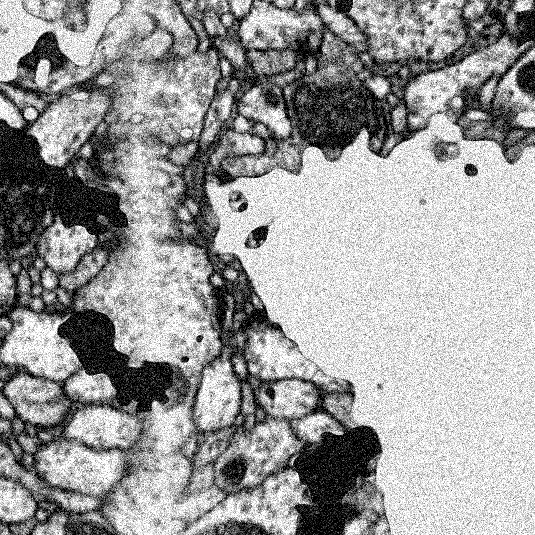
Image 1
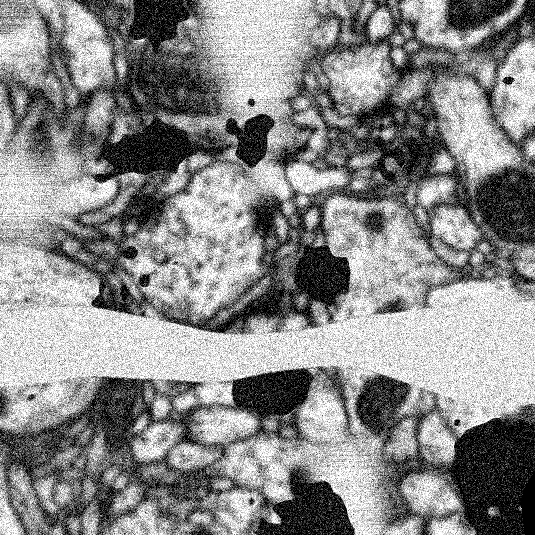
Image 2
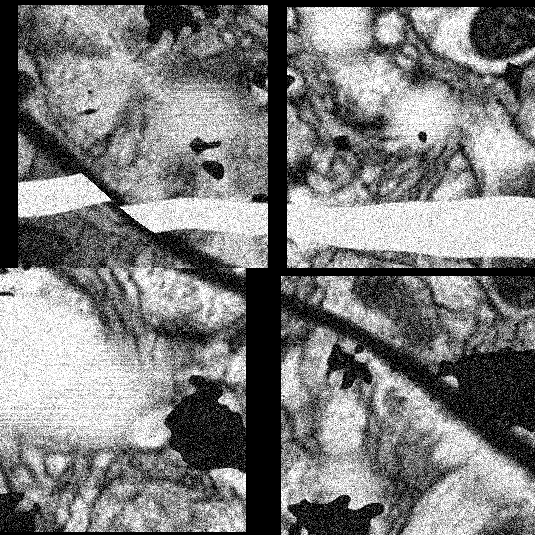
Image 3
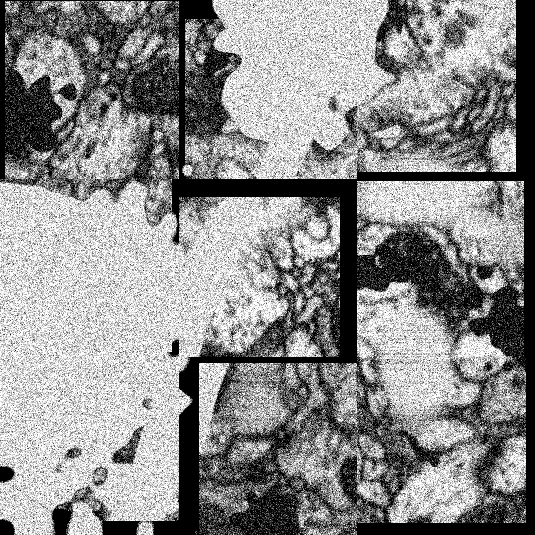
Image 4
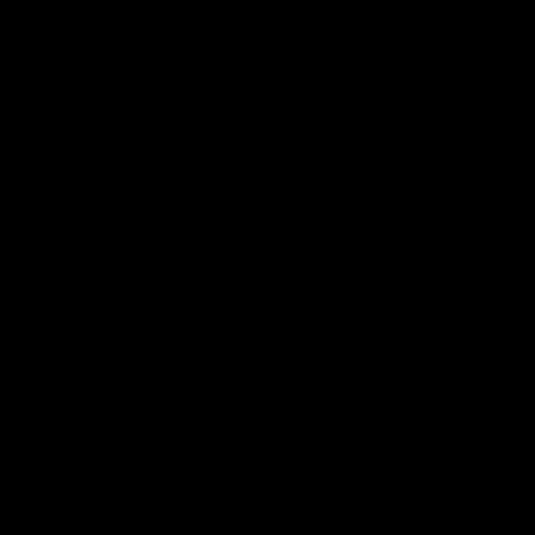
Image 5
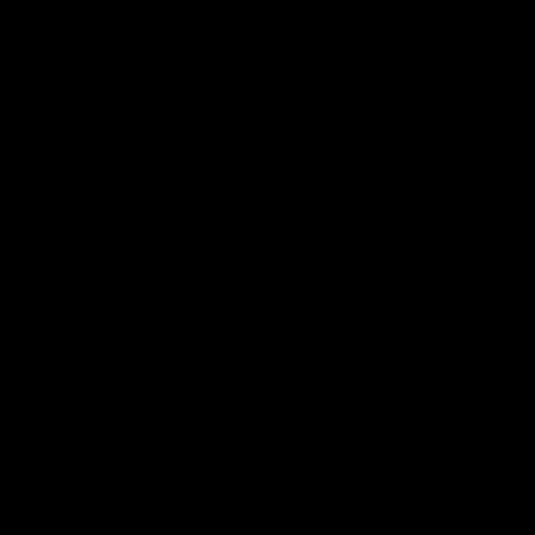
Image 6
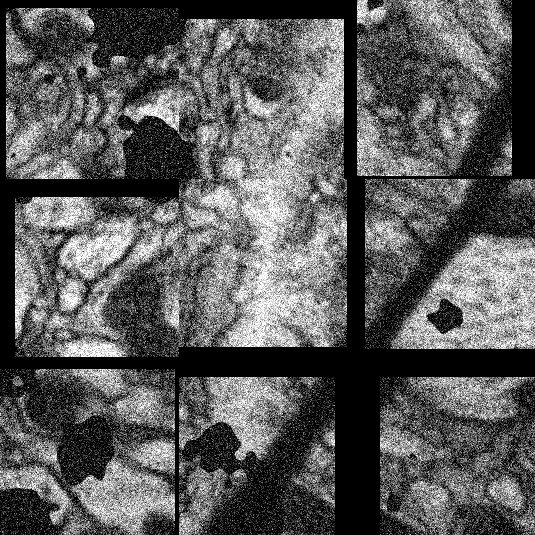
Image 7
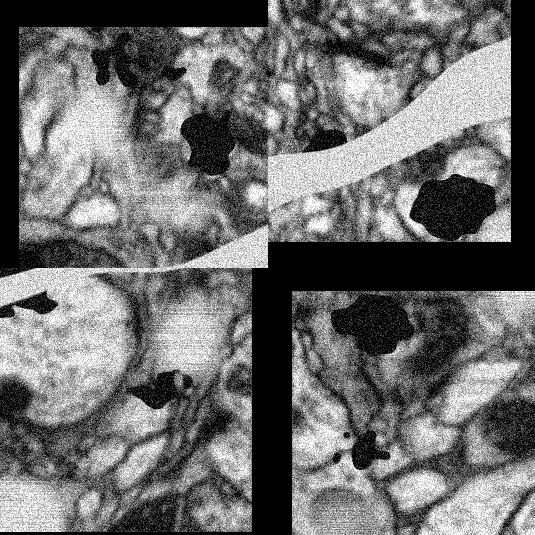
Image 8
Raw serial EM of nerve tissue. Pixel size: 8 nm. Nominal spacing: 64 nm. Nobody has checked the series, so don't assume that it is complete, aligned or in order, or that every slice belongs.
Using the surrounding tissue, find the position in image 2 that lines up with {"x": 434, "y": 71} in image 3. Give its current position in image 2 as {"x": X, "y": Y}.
{"x": 419, "y": 58}

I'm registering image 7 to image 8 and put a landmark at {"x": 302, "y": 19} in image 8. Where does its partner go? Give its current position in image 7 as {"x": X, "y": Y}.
{"x": 188, "y": 59}

